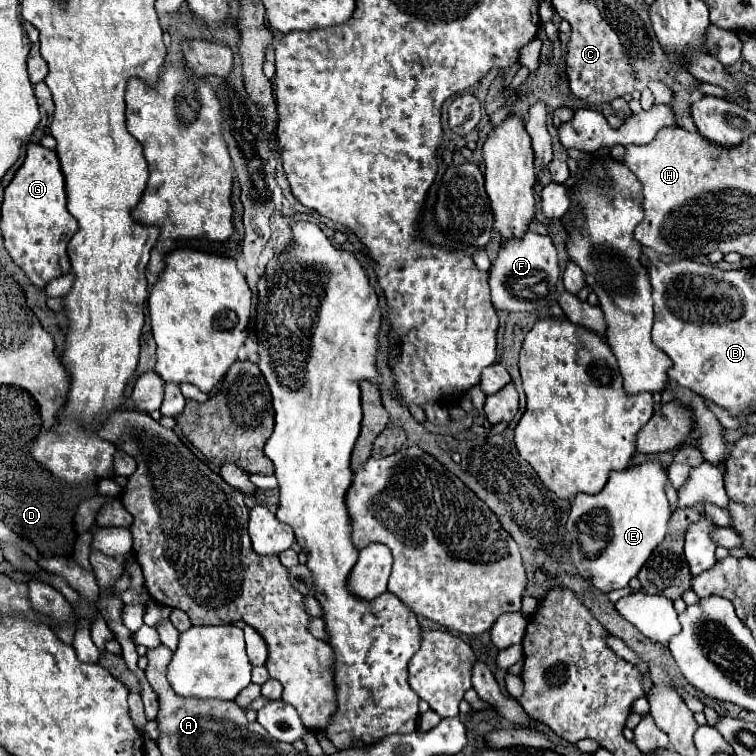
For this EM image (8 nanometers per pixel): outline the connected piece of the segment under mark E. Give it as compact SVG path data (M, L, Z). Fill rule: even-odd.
M646 461L638 467L612 471L600 493L578 493L572 499L566 531L570 533L570 557L582 579L602 593L610 593L626 587L628 581L638 575L650 553L662 543L668 529L672 511L664 485L666 469L660 463ZM594 535L604 539L594 541Z

